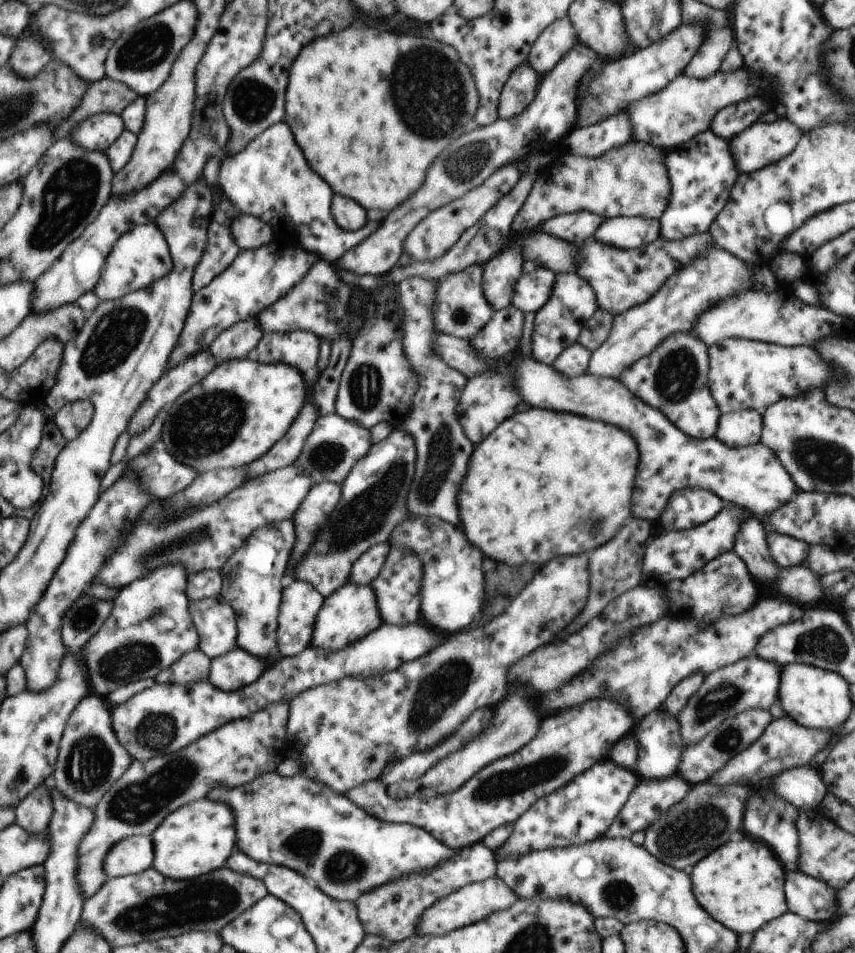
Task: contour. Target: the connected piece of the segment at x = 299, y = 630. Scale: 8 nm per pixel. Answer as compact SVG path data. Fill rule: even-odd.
M294 580L282 592L278 616L278 648L284 657L296 656L310 646L316 615L325 598L309 582Z

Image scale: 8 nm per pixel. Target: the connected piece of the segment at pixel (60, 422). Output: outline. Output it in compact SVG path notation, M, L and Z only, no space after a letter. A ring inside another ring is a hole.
M79 400L64 405L51 417L68 442L74 440L90 424L94 414L95 408L90 401Z

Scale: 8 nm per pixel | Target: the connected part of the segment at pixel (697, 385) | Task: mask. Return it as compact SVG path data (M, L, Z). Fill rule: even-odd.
M676 333L670 335L660 346L642 357L638 362L623 370L621 378L624 386L641 401L659 410L678 430L695 439L707 439L715 436L721 417L720 409L711 395L708 382L709 346L706 346L692 333Z

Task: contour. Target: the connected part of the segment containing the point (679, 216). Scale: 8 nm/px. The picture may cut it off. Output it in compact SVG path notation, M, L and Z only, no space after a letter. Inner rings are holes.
M711 130L697 134L686 144L672 150L663 150L666 172L671 182L671 197L668 208L659 218L660 238L679 241L694 233L705 233L714 222L716 215L728 202L731 188L742 177L736 170L731 150L726 140L712 140Z

